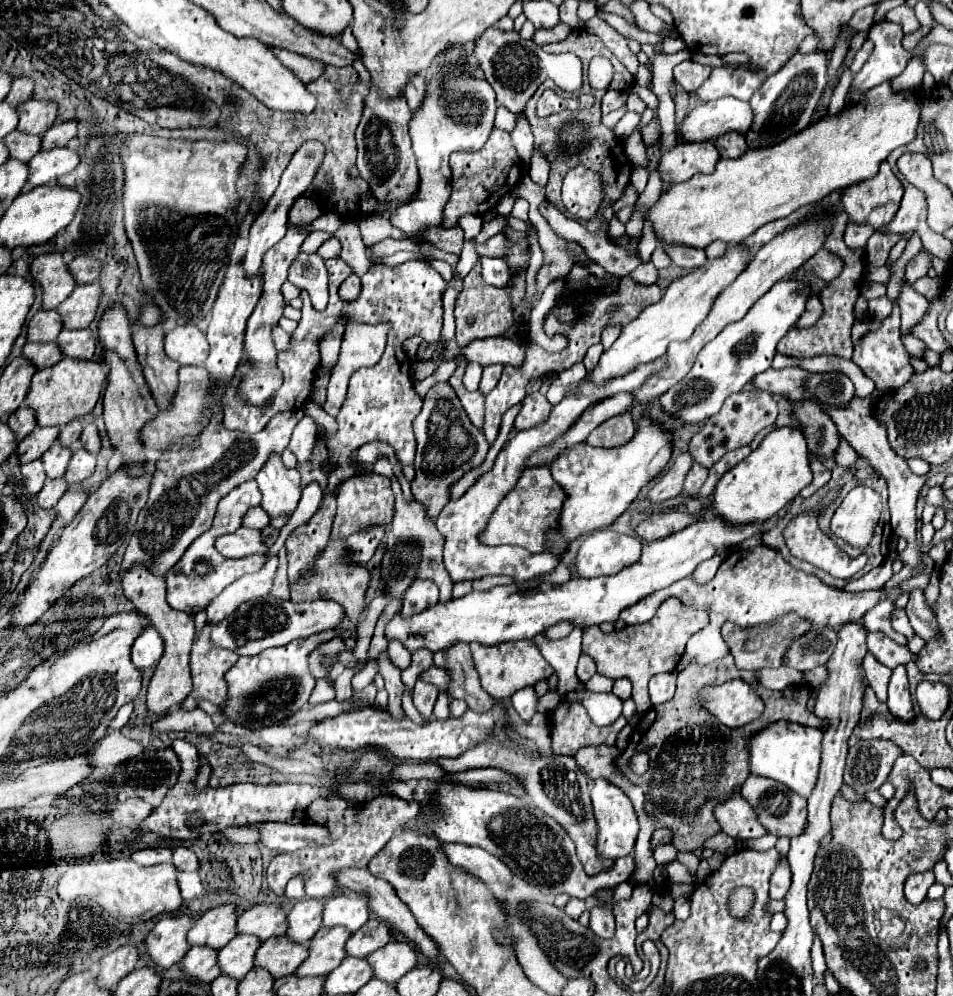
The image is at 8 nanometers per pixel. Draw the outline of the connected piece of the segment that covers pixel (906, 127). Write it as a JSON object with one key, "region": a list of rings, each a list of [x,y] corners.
{"region":[[[882,82],[868,90],[868,100],[864,104],[852,106],[850,110],[842,110],[834,116],[828,114],[818,122],[812,122],[812,126],[804,128],[800,134],[794,134],[794,138],[786,138],[784,142],[768,148],[746,150],[736,160],[720,158],[712,174],[696,174],[688,182],[672,184],[670,188],[662,190],[656,204],[652,204],[646,212],[644,220],[652,224],[654,234],[662,244],[684,244],[690,248],[706,248],[712,240],[738,244],[768,222],[786,218],[798,208],[818,202],[834,190],[844,190],[850,184],[878,174],[880,162],[886,160],[894,148],[916,138],[920,118],[920,102],[916,100],[916,92],[918,88],[894,94],[890,82]]]}

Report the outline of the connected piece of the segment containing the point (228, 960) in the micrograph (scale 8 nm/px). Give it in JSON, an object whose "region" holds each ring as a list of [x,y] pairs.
{"region":[[[238,934],[218,954],[218,964],[222,972],[228,974],[230,978],[242,980],[254,968],[254,956],[260,946],[262,946],[260,938],[252,934]]]}

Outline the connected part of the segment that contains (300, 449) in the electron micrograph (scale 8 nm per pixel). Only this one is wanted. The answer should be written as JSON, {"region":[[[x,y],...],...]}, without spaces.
{"region":[[[304,416],[296,424],[288,448],[296,454],[298,462],[306,462],[310,458],[310,452],[312,452],[314,440],[316,440],[316,430],[318,430],[318,424],[310,416]]]}

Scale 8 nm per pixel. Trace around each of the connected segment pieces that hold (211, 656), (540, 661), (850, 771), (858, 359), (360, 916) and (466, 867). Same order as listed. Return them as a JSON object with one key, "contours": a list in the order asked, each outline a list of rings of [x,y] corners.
{"contours":[[[[206,624],[200,638],[192,644],[192,656],[190,656],[190,670],[194,680],[194,690],[184,702],[184,710],[196,708],[198,698],[206,698],[214,704],[224,702],[226,686],[224,686],[224,672],[228,672],[234,664],[238,654],[232,654],[232,650],[212,650],[208,646],[208,630],[212,626]]],[[[532,640],[502,642],[498,646],[482,646],[472,642],[470,648],[472,648],[472,658],[476,662],[476,670],[480,674],[482,686],[494,698],[510,698],[516,690],[532,686],[542,678],[550,678],[554,672],[554,668],[544,660],[544,656],[540,654],[538,646]]],[[[860,740],[848,752],[844,784],[848,784],[860,794],[878,790],[886,782],[892,764],[900,754],[902,750],[896,750],[892,742]]],[[[894,308],[890,318],[878,322],[878,320],[868,320],[860,324],[860,320],[852,328],[852,342],[854,342],[854,354],[852,362],[860,366],[860,370],[874,380],[876,388],[882,392],[900,388],[910,376],[912,376],[912,366],[908,362],[908,352],[902,346],[900,340],[900,308]]],[[[346,890],[326,902],[322,926],[346,926],[356,932],[370,918],[368,896],[356,890]]],[[[442,842],[440,848],[444,850],[450,864],[462,868],[464,872],[484,880],[486,884],[500,882],[510,886],[512,872],[490,852],[478,848],[478,846],[466,846],[466,844],[448,844]]]]}

